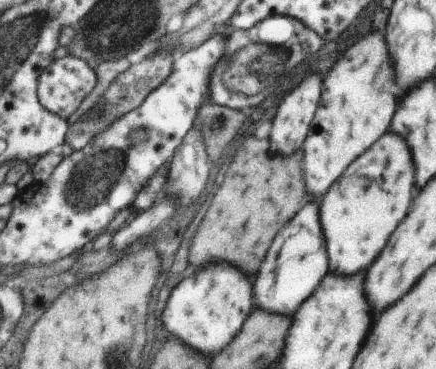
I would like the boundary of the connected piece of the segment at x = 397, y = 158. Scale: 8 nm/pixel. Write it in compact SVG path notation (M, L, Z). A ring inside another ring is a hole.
M389 131L377 145L371 144L348 166L349 169L344 169L345 177L341 177L325 197L321 196L319 215L321 227L325 225L325 245L329 245L329 265L351 275L373 263L391 231L407 215L413 187L413 161L405 141ZM381 153L387 155L387 183L381 177Z

